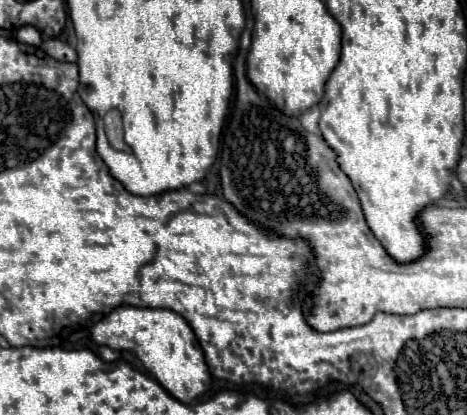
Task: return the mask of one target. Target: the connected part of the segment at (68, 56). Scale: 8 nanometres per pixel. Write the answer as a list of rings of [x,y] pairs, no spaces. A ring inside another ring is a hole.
[[[54,38],[44,40],[44,42],[42,42],[42,50],[44,50],[48,56],[52,56],[52,58],[56,58],[56,60],[60,60],[60,62],[76,62],[76,52],[74,52],[74,48],[70,48],[68,44],[64,44],[64,42],[60,42],[60,40],[54,40]]]

